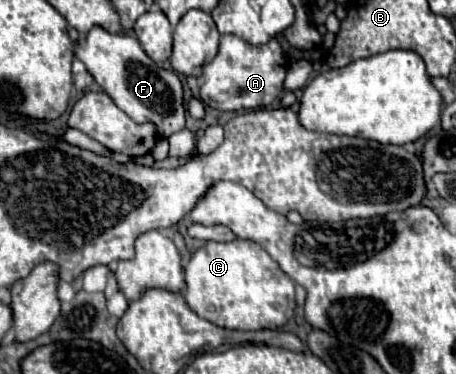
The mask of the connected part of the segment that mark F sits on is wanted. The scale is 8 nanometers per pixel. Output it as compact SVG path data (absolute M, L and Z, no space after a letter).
M93 27L83 41L75 43L75 57L87 65L101 89L135 123L153 123L161 137L169 137L185 127L183 85L179 77L173 71L157 67L157 63L141 49L137 39Z

